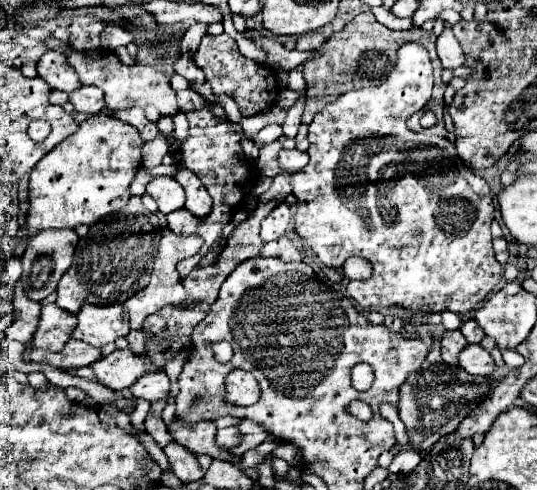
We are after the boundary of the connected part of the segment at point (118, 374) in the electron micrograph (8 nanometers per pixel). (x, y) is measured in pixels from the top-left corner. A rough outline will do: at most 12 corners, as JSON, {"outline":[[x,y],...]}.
{"outline":[[130,348],[92,364],[96,378],[114,390],[146,374],[146,356]]}

